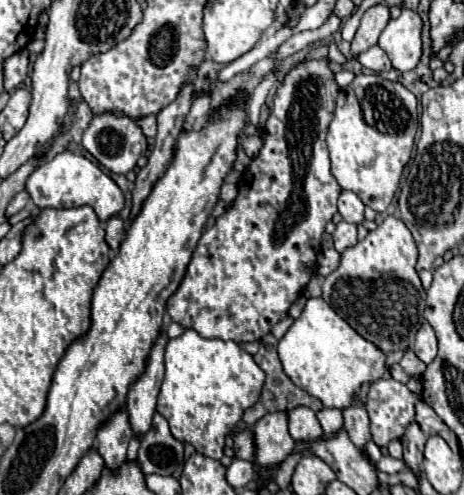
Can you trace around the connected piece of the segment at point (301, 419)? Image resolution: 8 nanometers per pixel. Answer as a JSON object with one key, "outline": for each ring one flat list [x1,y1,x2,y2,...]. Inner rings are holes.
{"outline":[[295,407,289,411,289,433,295,441,315,441,321,437,321,425,311,409]]}

